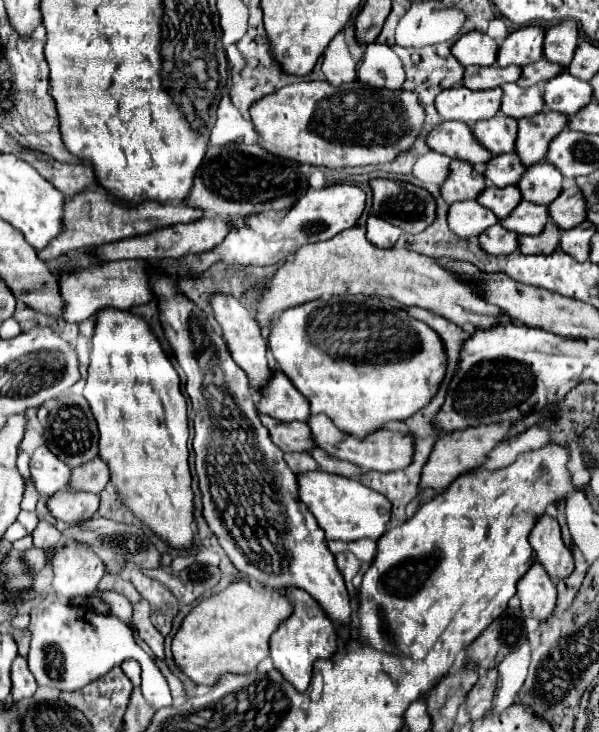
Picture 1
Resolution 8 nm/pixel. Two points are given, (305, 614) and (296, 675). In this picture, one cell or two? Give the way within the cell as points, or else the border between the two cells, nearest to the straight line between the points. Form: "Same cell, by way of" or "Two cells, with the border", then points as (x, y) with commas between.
Same cell, by way of (301, 649), (293, 669)

